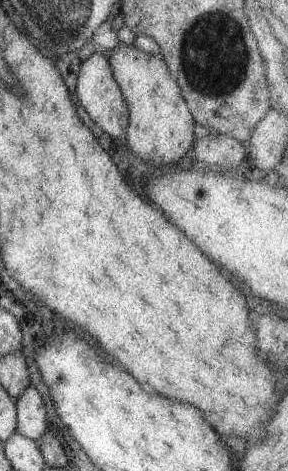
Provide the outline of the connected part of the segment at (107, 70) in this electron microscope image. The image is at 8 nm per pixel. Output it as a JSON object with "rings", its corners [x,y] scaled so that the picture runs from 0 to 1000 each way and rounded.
{"rings":[[[330,108],[274,142],[267,180],[260,180],[260,202],[316,257],[344,265],[372,287],[392,295],[434,295],[444,263],[444,231],[438,229],[420,191],[406,174],[392,168],[389,151],[368,119]]]}

